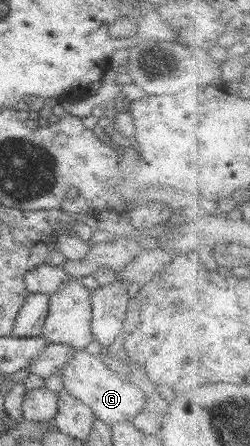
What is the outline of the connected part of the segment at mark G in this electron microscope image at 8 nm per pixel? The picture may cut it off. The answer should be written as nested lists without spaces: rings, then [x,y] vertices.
[[[71,349],[67,363],[57,373],[64,390],[90,407],[95,417],[106,424],[127,421],[133,415],[137,415],[139,409],[145,405],[143,393],[137,387],[117,377],[111,368],[101,363],[99,355],[89,355],[85,349]]]

